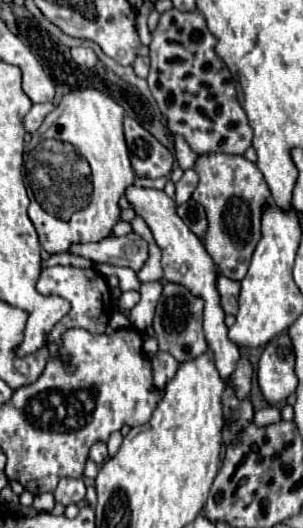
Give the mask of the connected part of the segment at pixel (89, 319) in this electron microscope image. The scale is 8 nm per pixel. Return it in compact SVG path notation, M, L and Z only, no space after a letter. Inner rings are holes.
M70 266L44 268L42 278L38 282L38 292L58 294L72 304L70 314L66 314L58 322L58 326L50 332L50 342L48 344L58 342L62 338L62 334L70 328L84 328L92 334L102 334L106 330L106 324L108 324L108 318L110 318L110 294L108 294L106 278L102 274L98 274L96 270L78 270L78 268L70 268Z

